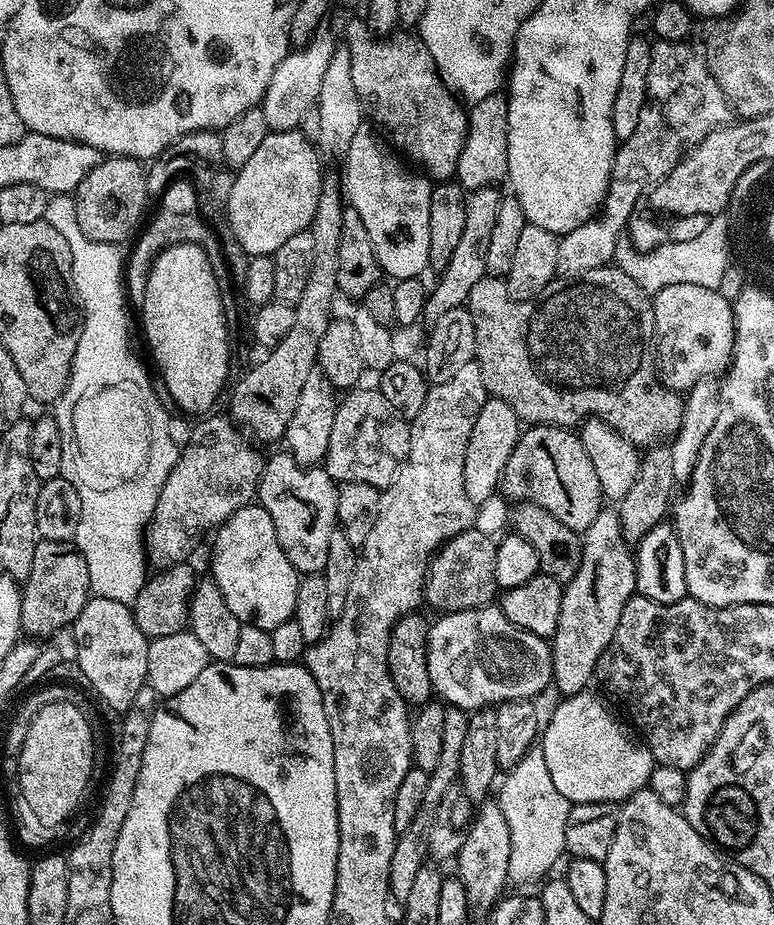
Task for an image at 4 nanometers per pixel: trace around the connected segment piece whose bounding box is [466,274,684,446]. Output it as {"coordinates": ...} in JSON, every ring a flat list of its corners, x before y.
{"coordinates":[[487,274,468,295,466,307,470,318,474,318,476,339,474,362,480,367,489,397,506,402,517,418,528,426,558,424,561,428,571,429,589,418,595,418,609,424,637,446,656,446,675,436,682,422,684,396,668,391,663,384,648,388,648,380,640,380,640,376,636,376,624,392,552,392,552,388,544,388,544,384,528,372,524,344,516,344,516,332,512,332,512,340,508,340,508,320,520,320,520,312,512,308,512,300,507,283,499,276]]}

